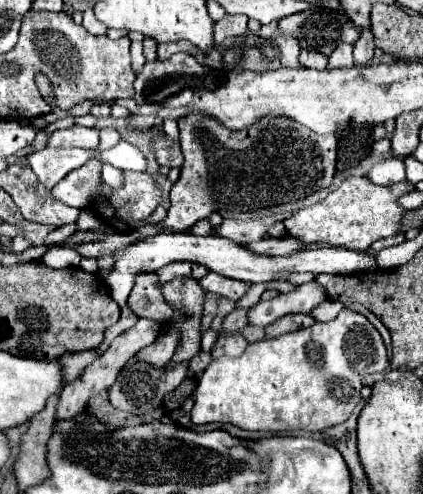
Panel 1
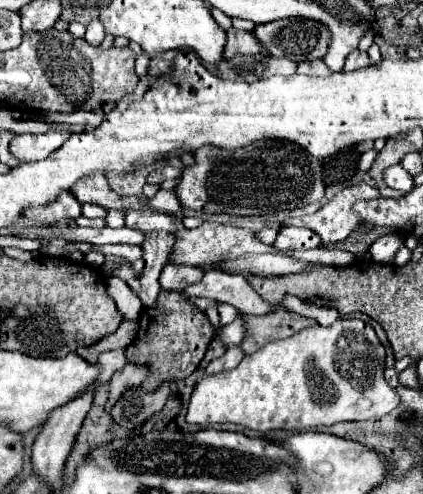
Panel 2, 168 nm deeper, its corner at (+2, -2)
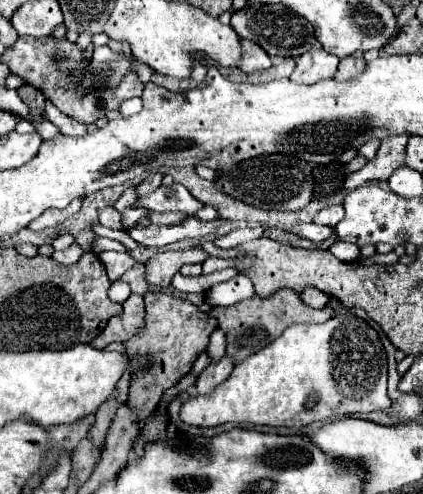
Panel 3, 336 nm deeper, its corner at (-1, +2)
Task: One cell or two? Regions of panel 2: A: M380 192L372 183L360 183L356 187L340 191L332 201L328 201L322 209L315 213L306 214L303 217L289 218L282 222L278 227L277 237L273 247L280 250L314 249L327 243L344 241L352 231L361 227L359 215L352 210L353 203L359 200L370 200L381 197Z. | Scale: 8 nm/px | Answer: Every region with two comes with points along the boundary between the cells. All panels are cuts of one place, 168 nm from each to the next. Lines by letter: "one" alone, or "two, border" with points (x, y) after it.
A: two, border (280, 225), (309, 228), (318, 235), (322, 244)

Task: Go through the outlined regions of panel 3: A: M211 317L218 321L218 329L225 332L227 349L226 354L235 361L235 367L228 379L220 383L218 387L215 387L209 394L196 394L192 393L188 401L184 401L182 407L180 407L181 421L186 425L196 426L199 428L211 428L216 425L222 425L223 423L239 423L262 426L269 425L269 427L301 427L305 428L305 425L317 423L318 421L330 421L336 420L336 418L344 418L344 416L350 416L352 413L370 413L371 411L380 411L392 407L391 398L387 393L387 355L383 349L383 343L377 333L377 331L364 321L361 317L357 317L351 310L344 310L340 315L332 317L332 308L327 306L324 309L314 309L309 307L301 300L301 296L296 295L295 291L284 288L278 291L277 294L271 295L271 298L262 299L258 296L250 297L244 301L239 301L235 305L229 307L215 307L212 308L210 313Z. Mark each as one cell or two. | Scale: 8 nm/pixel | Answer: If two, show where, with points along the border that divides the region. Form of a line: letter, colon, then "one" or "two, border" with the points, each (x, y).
A: two, border (332, 318), (320, 323), (298, 323), (289, 326), (258, 351), (236, 363)

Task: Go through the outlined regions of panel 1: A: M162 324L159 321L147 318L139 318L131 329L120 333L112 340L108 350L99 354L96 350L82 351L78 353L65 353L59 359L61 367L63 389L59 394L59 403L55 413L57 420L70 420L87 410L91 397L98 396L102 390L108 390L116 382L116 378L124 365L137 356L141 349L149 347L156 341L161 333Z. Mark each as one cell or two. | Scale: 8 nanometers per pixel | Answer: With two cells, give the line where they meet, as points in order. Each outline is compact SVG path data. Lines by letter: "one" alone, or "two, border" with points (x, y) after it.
A: two, border (99, 354), (77, 377), (63, 386)

